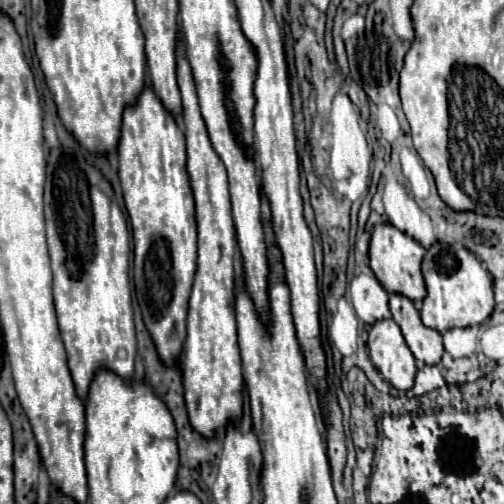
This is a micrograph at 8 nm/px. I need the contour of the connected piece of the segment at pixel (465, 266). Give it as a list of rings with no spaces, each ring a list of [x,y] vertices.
[[[434,243],[422,261],[422,273],[428,295],[424,299],[420,317],[422,323],[438,333],[446,333],[454,327],[472,327],[484,323],[494,311],[492,277],[482,263],[468,249],[456,249],[452,245]]]

